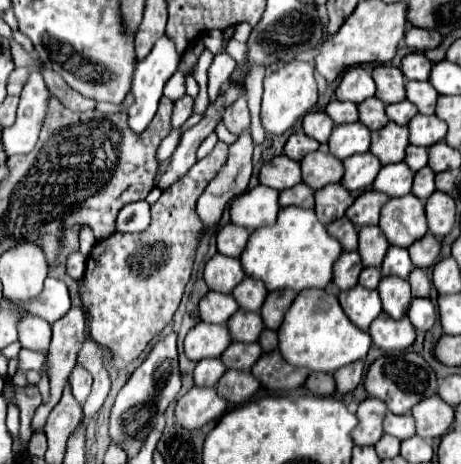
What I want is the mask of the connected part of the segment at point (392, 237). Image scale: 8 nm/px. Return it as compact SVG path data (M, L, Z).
M411 193L389 199L381 209L379 227L385 233L389 245L409 247L427 233L423 201Z

